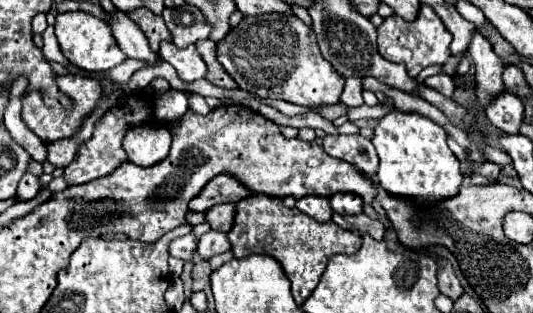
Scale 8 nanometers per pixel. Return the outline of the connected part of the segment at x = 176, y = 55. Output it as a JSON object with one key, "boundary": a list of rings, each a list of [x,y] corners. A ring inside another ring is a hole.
{"boundary":[[[165,41],[165,43],[161,43],[159,55],[163,57],[163,61],[171,63],[177,69],[177,75],[185,83],[193,83],[193,81],[205,77],[205,73],[207,73],[207,67],[205,67],[203,59],[199,57],[195,45],[189,45],[187,49],[179,49],[173,43]]]}

